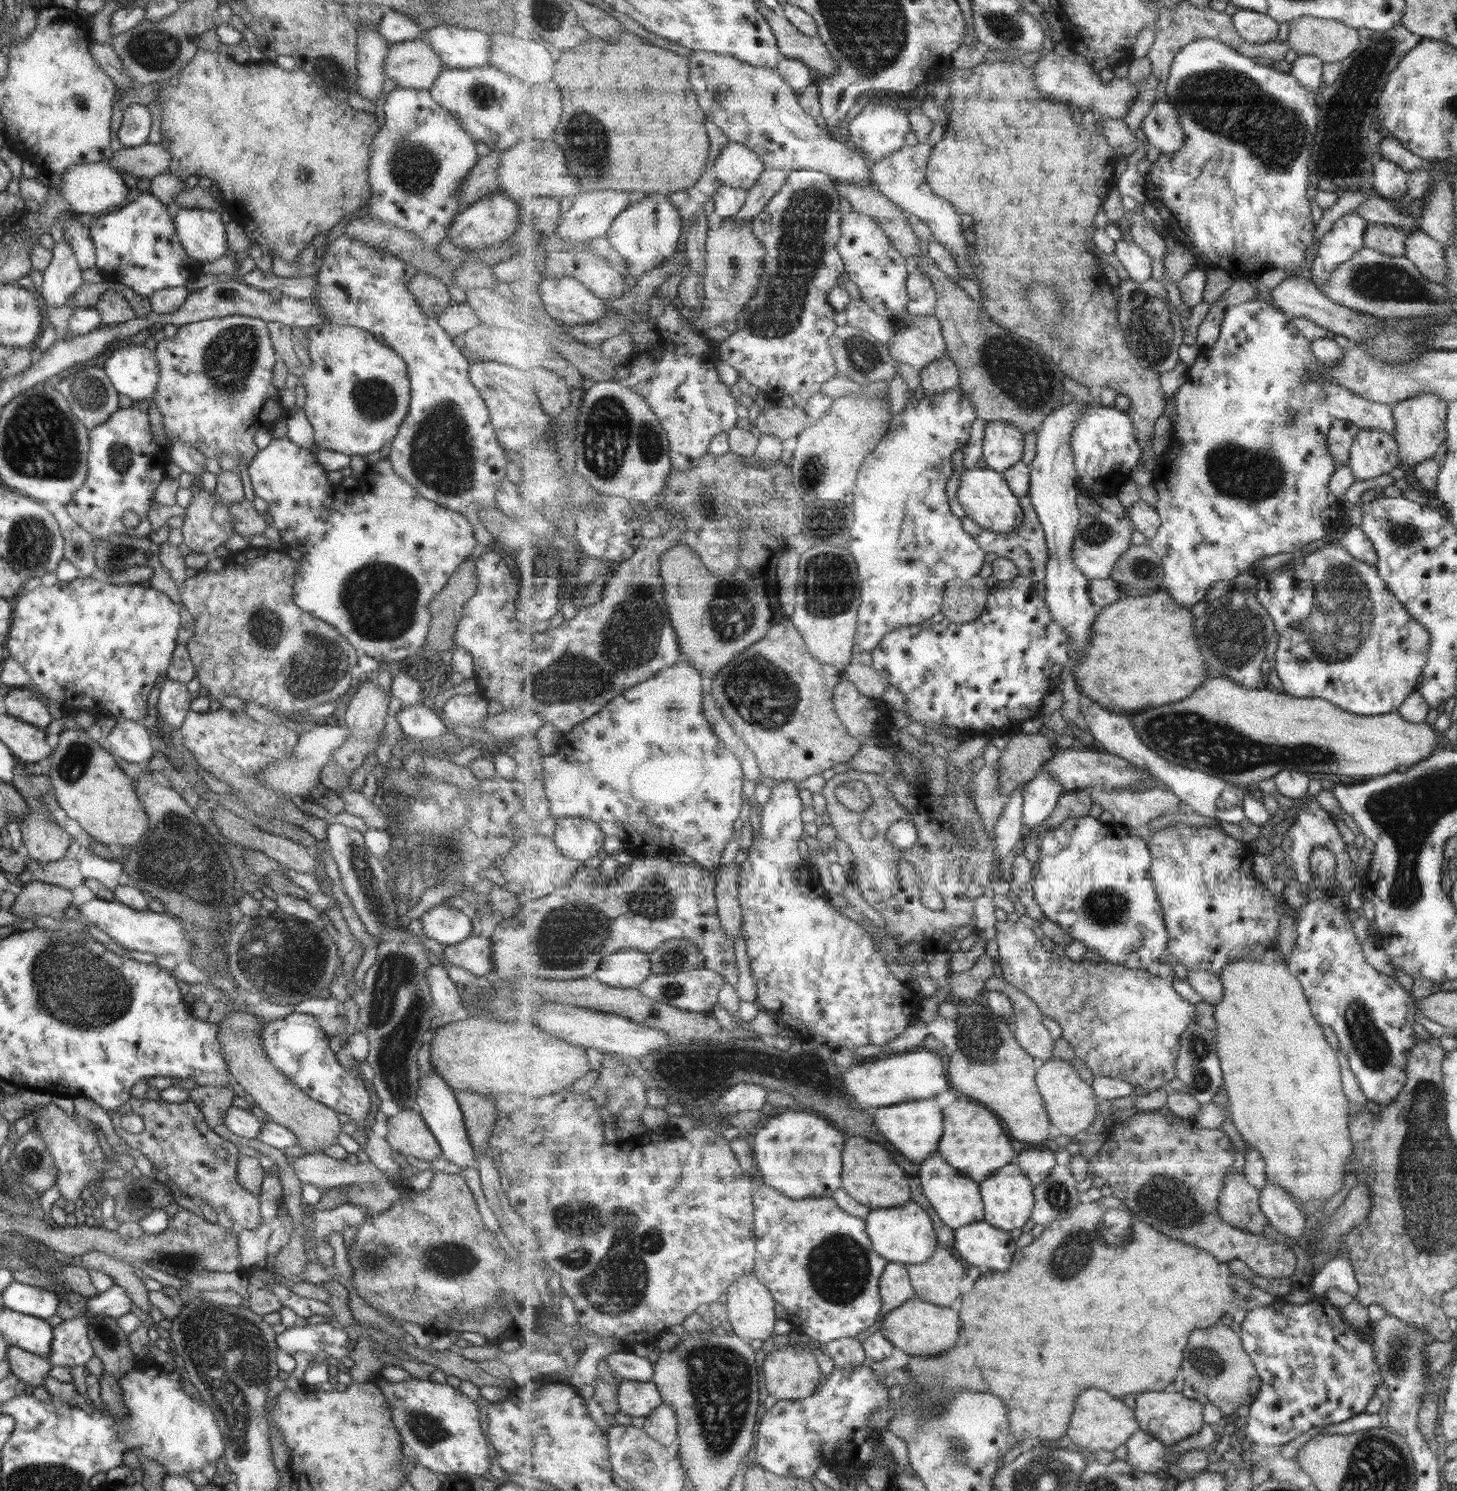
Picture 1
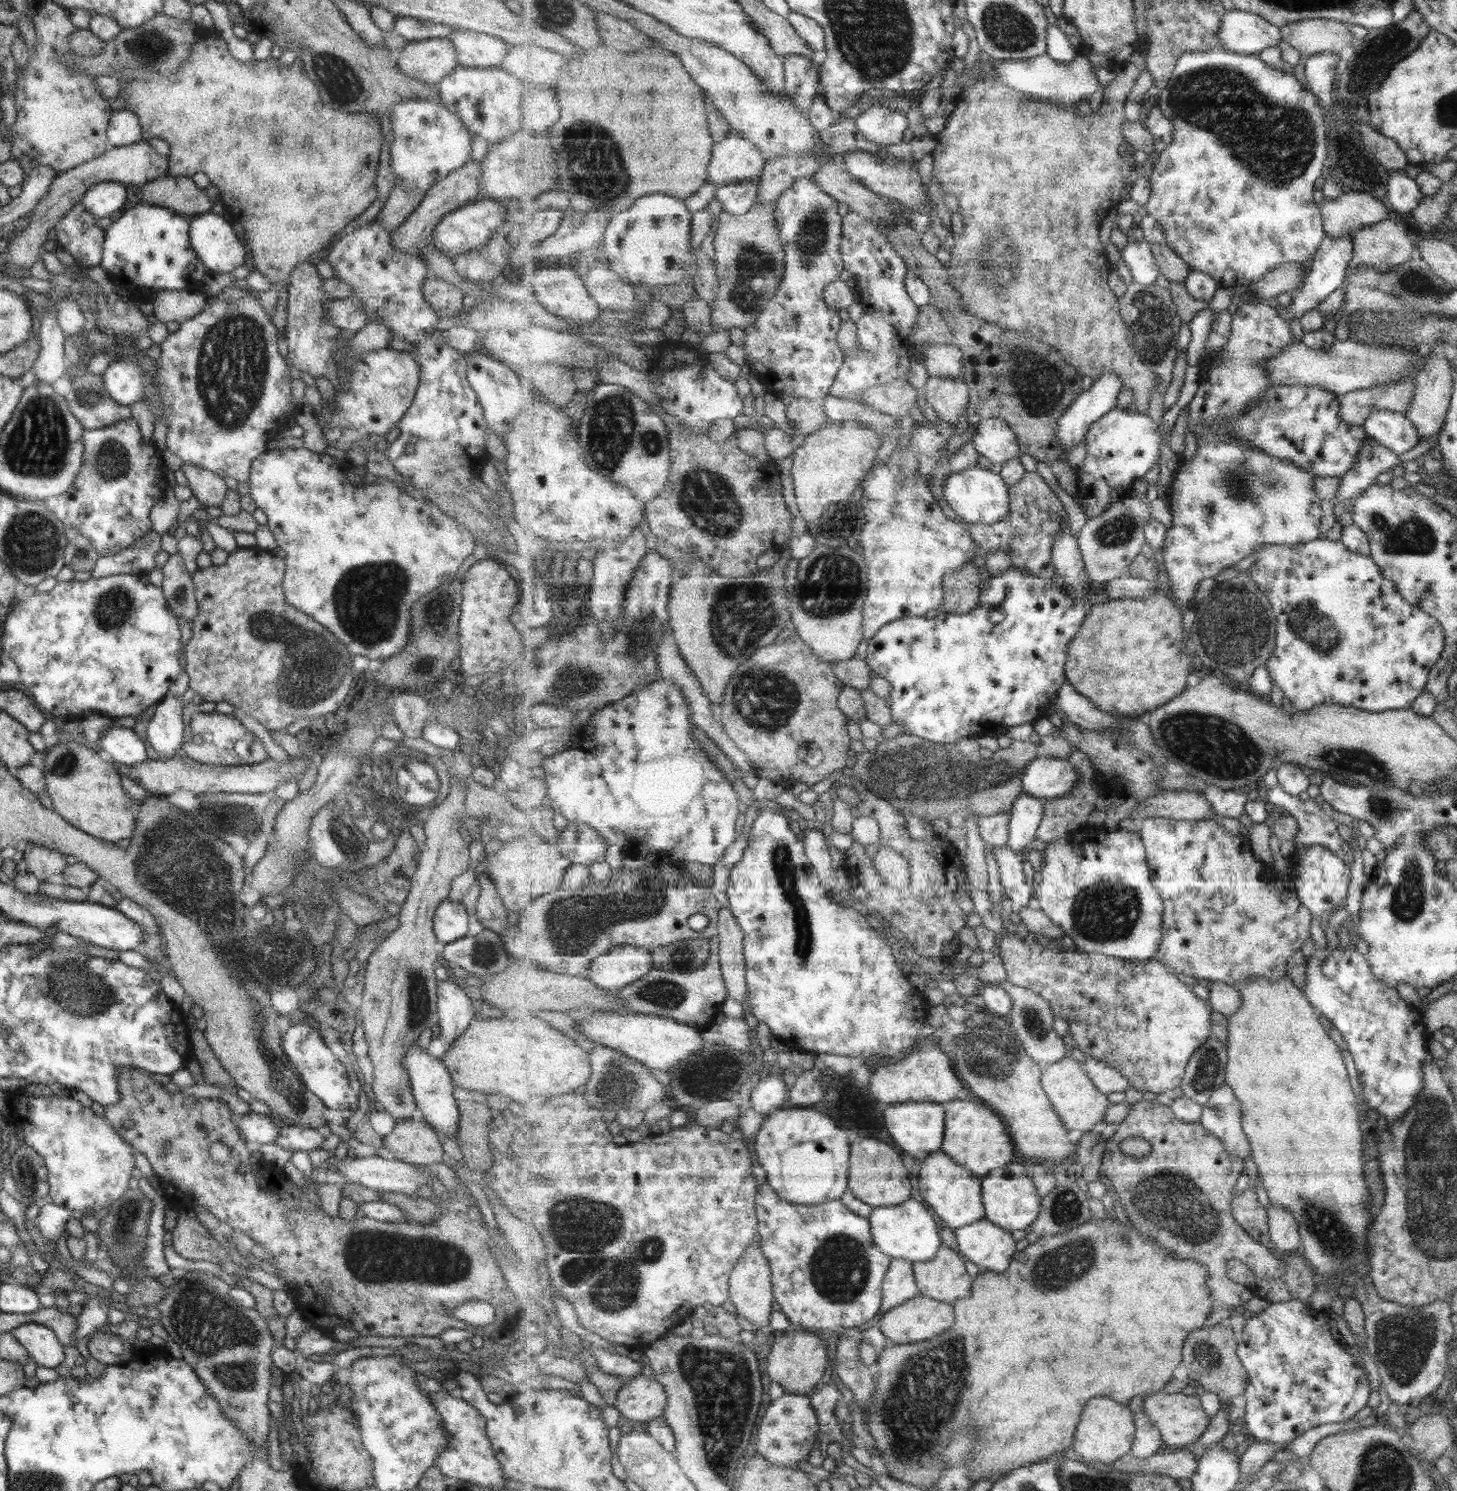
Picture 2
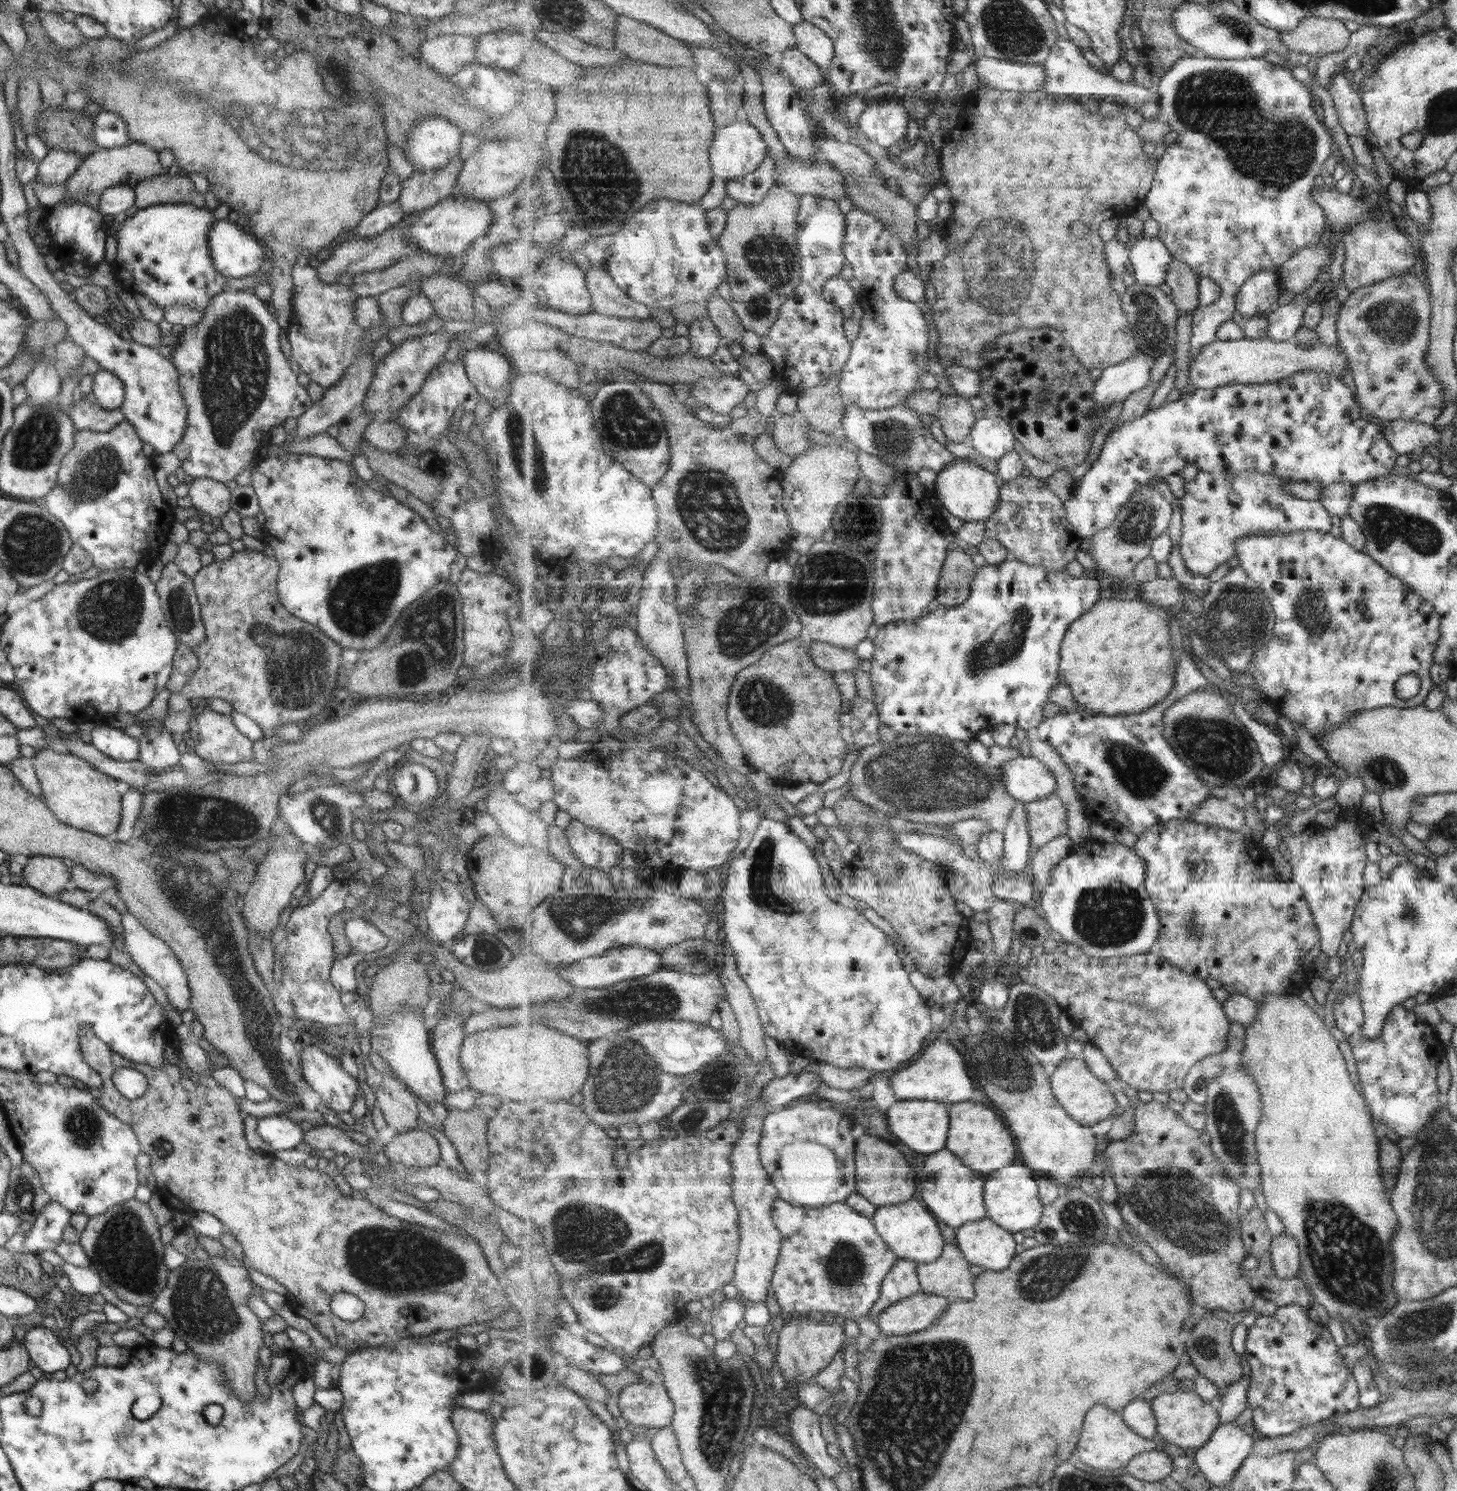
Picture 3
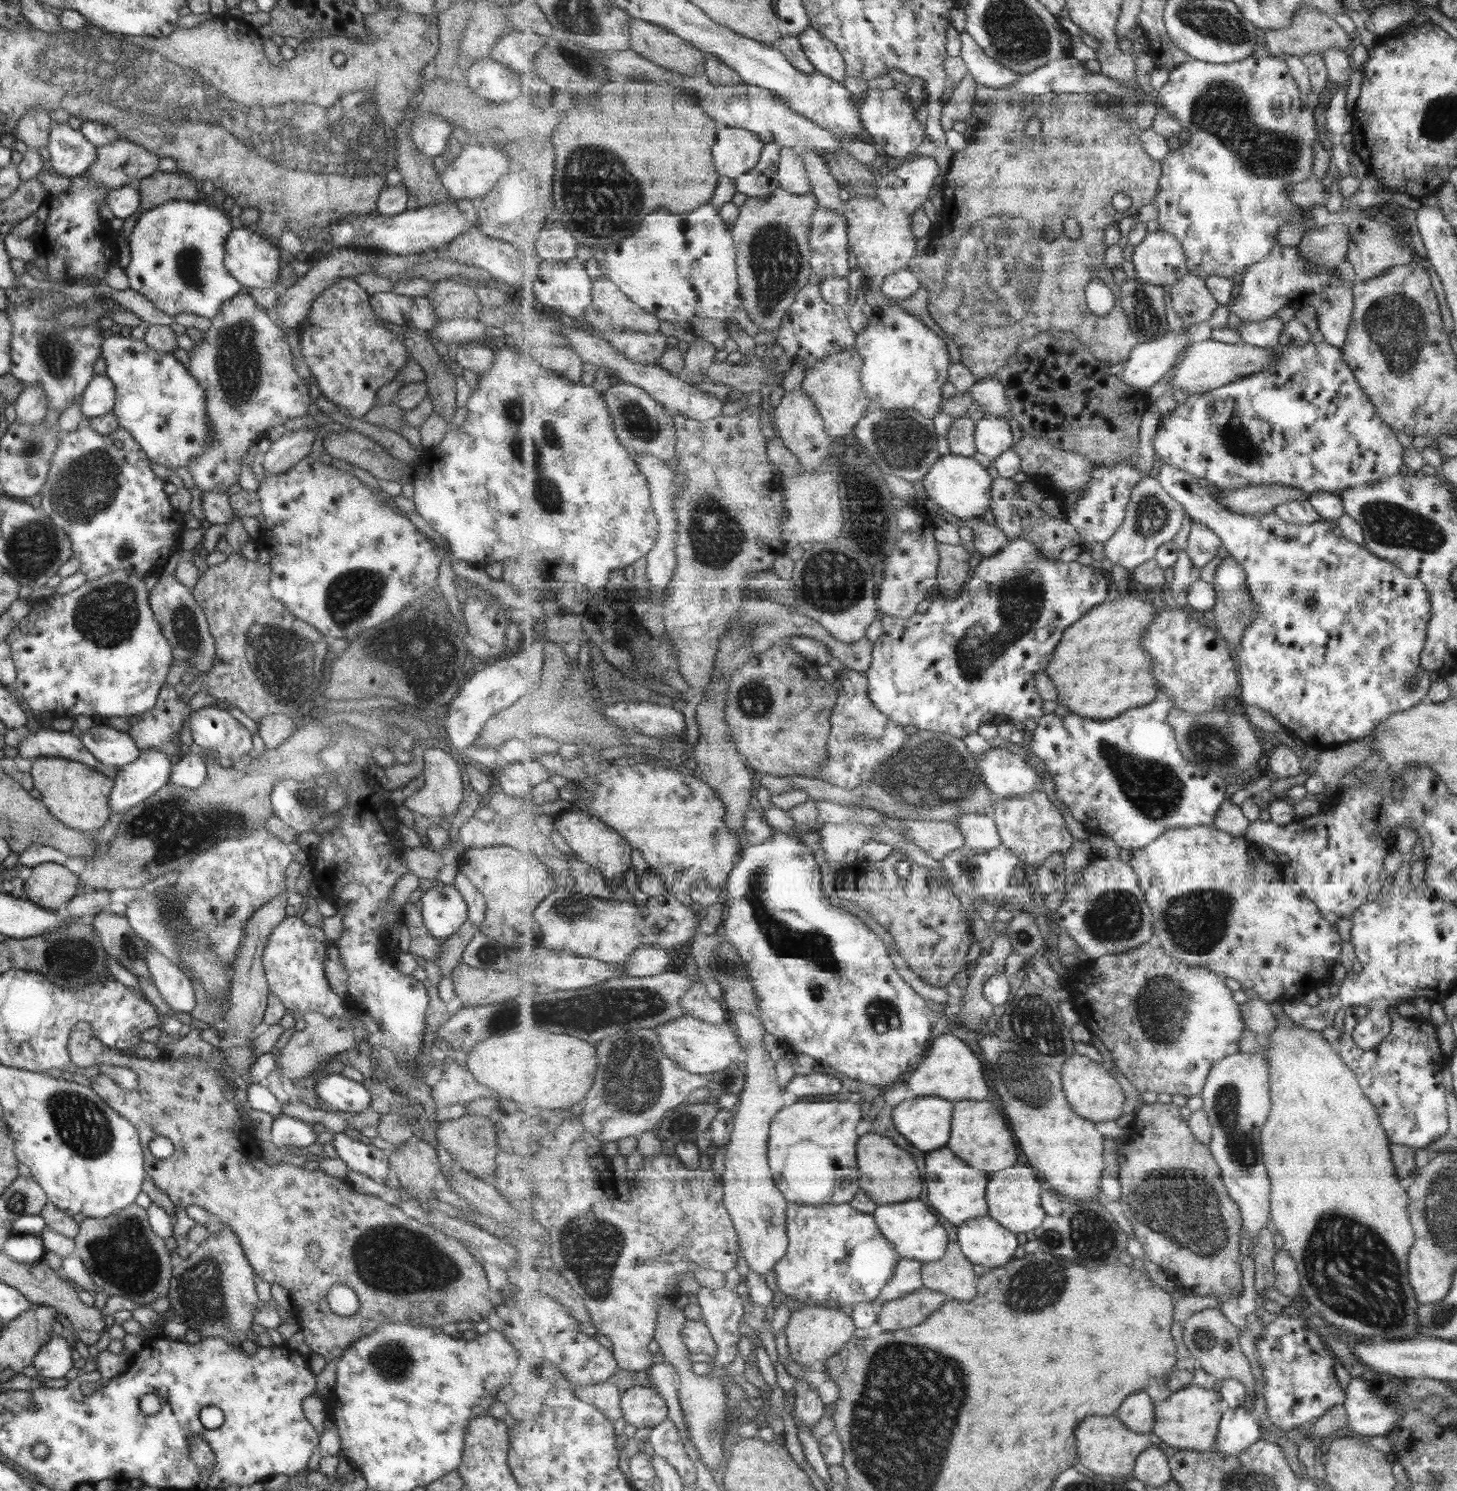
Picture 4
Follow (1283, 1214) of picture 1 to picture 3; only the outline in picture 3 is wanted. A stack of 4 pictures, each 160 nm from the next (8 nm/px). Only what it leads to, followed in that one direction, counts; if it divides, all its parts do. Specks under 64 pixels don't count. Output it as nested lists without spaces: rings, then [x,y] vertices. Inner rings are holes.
[[[1289,1233],[1280,1234],[1272,1240],[1270,1251],[1279,1278],[1290,1279],[1301,1275],[1302,1260],[1297,1239]]]

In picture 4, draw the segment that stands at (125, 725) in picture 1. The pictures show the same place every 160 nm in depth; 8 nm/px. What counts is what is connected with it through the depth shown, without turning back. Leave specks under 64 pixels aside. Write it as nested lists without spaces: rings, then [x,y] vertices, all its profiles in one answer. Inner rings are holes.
[[[100,722],[82,732],[81,742],[97,762],[113,768],[135,762],[141,752],[127,732]]]

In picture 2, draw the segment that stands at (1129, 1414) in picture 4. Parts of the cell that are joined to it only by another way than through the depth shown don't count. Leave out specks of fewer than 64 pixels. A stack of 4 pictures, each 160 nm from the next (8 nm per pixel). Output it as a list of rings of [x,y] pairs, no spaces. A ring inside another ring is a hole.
[[[1146,1412],[1135,1414],[1135,1418],[1136,1439],[1129,1453],[1139,1458],[1151,1458],[1163,1446],[1161,1431],[1153,1424]]]

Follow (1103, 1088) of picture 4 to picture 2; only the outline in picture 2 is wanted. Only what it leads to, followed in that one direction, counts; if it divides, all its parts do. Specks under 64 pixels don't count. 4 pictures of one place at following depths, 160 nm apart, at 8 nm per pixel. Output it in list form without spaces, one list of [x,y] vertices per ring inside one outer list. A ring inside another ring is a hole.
[[[1067,1056],[1059,1062],[1044,1066],[1042,1074],[1042,1084],[1045,1093],[1061,1116],[1061,1121],[1065,1123],[1065,1129],[1075,1135],[1093,1130],[1093,1126],[1098,1122],[1103,1122],[1105,1112],[1112,1104],[1107,1100],[1107,1094],[1099,1091],[1093,1085],[1093,1080],[1088,1075],[1084,1064],[1077,1062],[1072,1057]]]

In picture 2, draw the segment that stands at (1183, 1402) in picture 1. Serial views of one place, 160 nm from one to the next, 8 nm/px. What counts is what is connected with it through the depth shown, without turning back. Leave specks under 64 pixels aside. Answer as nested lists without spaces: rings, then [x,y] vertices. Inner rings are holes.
[[[1183,1392],[1172,1394],[1155,1393],[1144,1399],[1144,1412],[1161,1431],[1165,1444],[1187,1449],[1195,1444],[1204,1435],[1211,1422],[1197,1394],[1186,1395]]]

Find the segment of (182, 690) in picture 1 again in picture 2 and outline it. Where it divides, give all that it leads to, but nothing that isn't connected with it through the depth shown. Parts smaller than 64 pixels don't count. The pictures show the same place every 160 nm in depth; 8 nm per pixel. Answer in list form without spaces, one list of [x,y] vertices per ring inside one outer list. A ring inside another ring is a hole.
[[[165,694],[155,706],[155,712],[146,722],[146,734],[142,737],[153,747],[156,755],[170,759],[180,752],[183,739],[181,721],[182,700],[173,694]]]

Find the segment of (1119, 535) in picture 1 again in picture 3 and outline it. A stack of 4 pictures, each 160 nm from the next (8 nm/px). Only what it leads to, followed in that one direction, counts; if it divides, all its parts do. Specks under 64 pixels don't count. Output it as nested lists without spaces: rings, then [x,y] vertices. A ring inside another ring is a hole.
[[[1143,486],[1133,493],[1129,502],[1119,509],[1112,525],[1100,530],[1091,538],[1089,554],[1096,561],[1097,571],[1101,574],[1106,572],[1118,580],[1132,579],[1136,566],[1152,554],[1155,538],[1161,533],[1168,534],[1173,513],[1173,505],[1161,496],[1155,486]]]

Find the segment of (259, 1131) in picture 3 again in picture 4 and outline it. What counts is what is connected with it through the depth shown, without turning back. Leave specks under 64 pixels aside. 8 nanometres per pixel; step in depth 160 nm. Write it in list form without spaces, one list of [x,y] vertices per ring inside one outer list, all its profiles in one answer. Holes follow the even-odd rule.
[[[284,1115],[274,1118],[270,1133],[269,1140],[277,1148],[306,1149],[317,1142],[315,1141],[317,1135],[313,1133],[311,1126],[301,1120]]]

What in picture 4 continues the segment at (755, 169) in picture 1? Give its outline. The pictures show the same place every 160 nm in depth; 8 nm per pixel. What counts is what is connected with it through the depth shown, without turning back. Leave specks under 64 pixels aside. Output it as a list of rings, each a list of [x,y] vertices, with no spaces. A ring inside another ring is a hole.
[[[720,127],[713,148],[716,169],[721,175],[734,179],[749,174],[760,162],[766,144],[751,130]]]

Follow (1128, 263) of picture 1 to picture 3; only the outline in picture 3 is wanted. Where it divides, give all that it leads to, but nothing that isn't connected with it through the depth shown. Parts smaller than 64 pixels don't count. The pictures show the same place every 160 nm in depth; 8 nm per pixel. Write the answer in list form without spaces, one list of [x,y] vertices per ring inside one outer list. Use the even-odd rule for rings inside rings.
[[[1158,237],[1139,238],[1130,249],[1130,269],[1136,282],[1147,286],[1165,283],[1174,260],[1168,246]]]

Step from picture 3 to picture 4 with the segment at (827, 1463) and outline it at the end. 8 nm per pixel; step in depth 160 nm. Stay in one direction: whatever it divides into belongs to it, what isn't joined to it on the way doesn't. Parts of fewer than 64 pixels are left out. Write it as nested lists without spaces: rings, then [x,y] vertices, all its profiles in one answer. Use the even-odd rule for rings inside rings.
[[[799,1379],[794,1388],[794,1414],[807,1428],[813,1429],[823,1418],[826,1405],[821,1402],[821,1396],[805,1380]]]

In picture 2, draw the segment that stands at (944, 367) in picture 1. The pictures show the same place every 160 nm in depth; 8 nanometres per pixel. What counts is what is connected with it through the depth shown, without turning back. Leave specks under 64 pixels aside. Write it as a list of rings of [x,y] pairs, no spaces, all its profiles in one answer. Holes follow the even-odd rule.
[[[929,377],[924,388],[926,401],[938,417],[956,427],[971,409],[968,384],[955,377]]]

